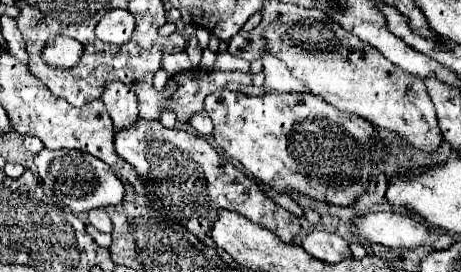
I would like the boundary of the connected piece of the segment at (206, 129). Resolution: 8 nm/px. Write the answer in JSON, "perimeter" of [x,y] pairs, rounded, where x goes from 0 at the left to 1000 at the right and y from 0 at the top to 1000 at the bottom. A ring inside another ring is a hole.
{"perimeter":[[[432,408],[427,423],[419,423],[419,438],[410,452],[423,474],[423,489],[432,489],[436,504],[458,496],[458,482],[462,482],[462,452],[458,452],[458,438],[453,438],[453,423],[445,408]]]}

